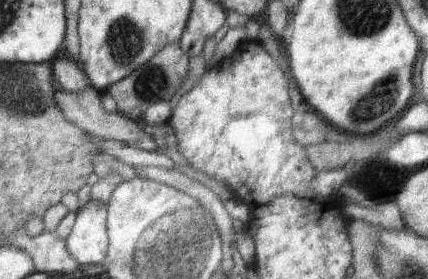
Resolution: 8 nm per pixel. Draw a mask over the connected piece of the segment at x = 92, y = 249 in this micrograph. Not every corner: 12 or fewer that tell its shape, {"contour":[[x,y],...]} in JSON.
{"contour":[[92,198],[68,239],[79,263],[111,251],[110,203]]}

